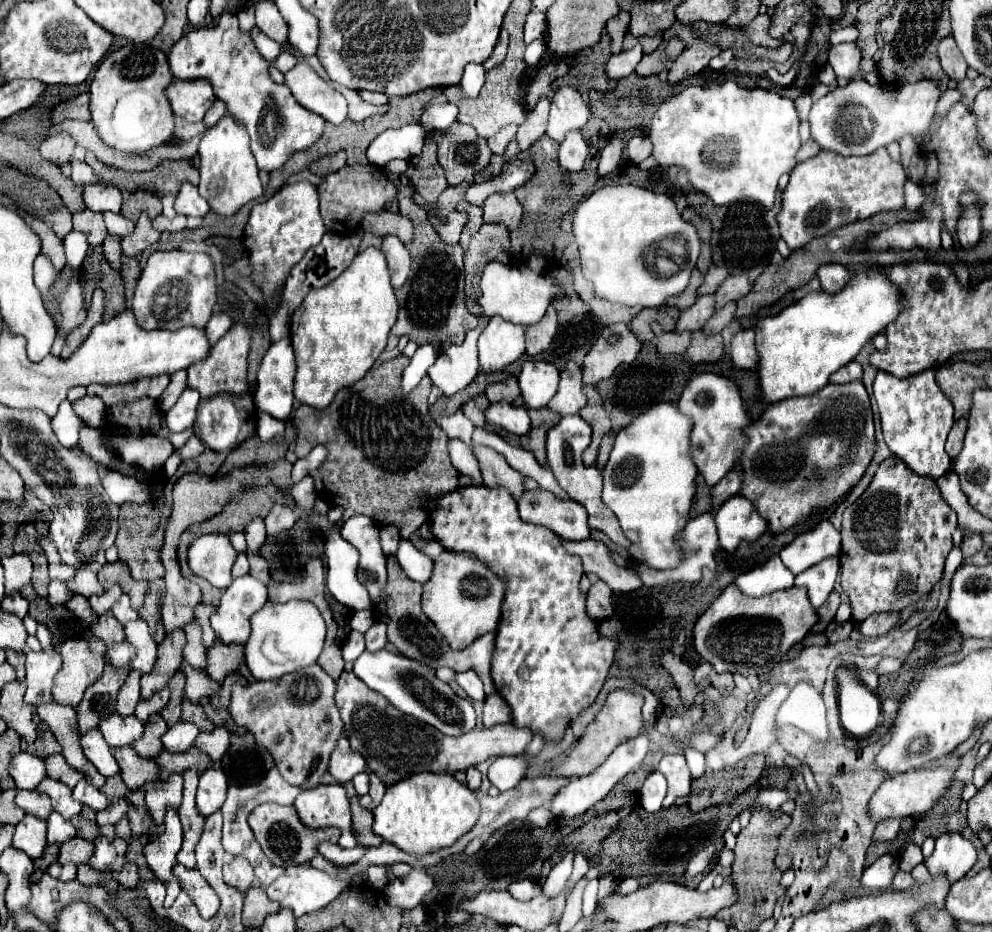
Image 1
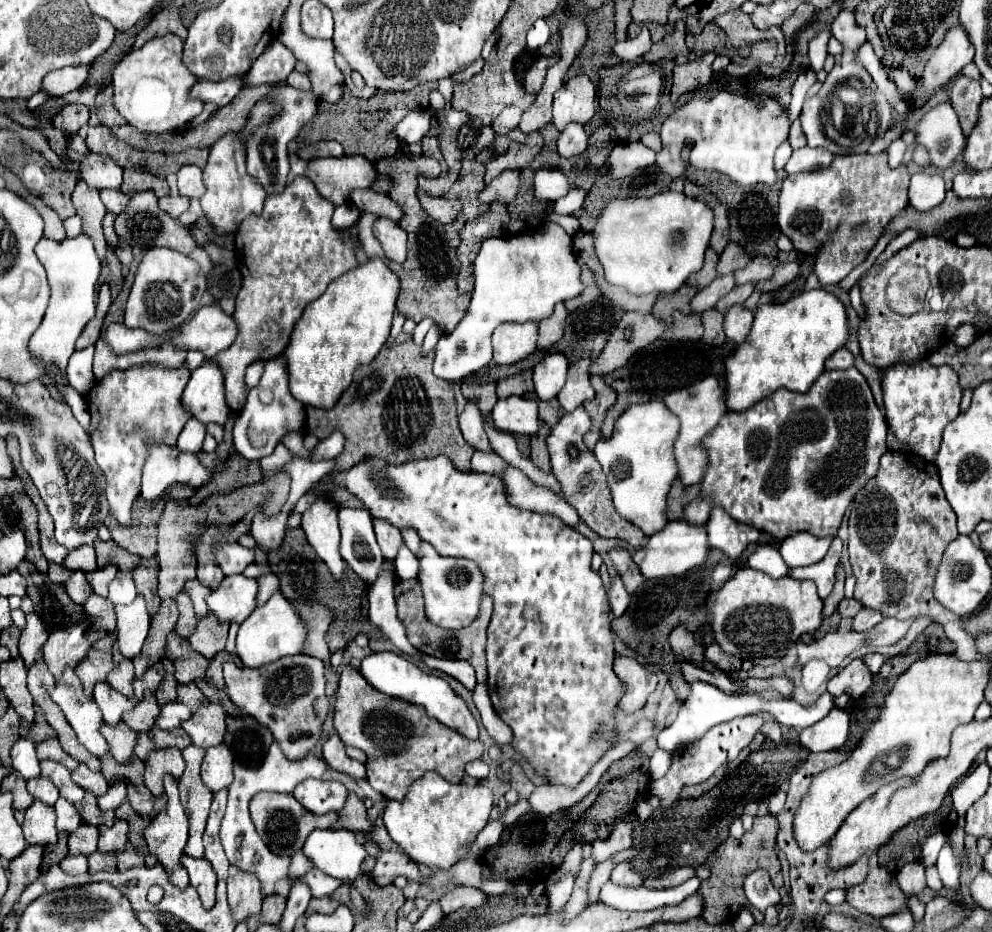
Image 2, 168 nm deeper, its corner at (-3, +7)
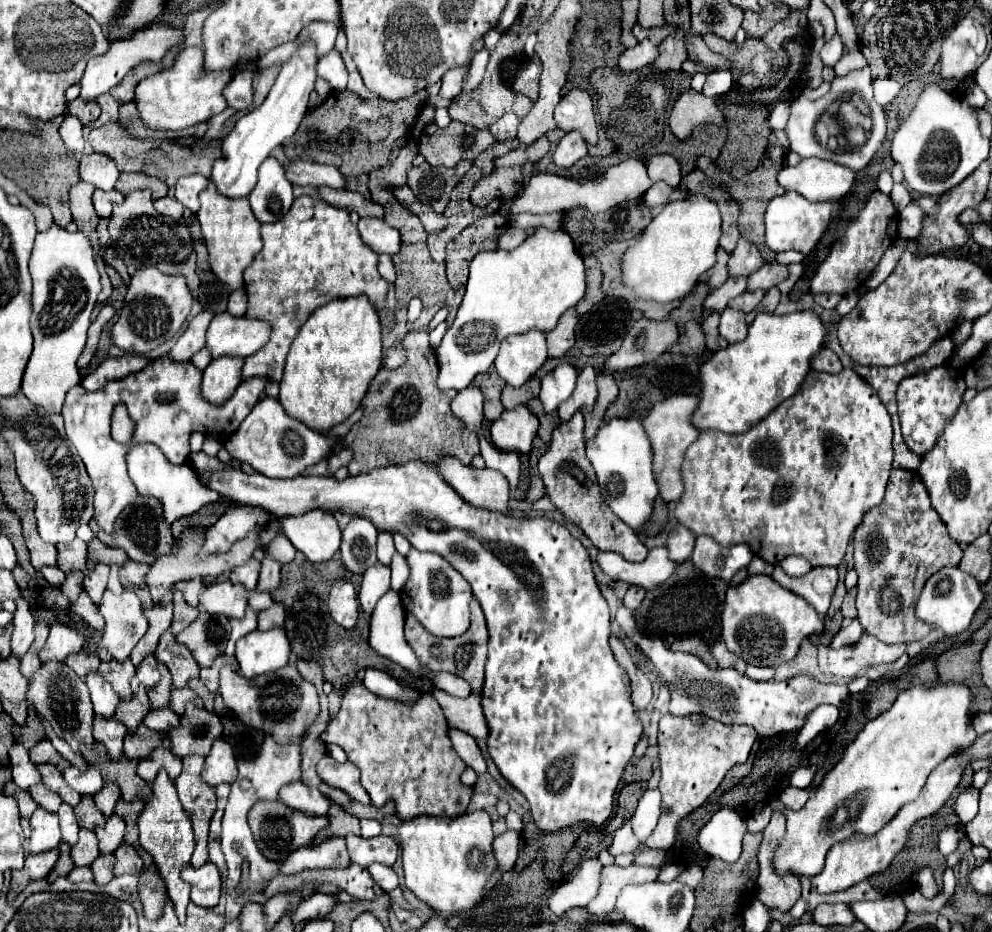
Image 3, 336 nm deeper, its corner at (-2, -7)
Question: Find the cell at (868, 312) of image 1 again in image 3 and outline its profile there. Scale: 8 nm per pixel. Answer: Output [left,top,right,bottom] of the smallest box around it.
[691,310,825,434]

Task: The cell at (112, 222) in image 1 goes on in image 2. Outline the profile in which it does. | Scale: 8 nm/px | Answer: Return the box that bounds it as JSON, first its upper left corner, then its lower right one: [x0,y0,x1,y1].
[100,190,128,214]

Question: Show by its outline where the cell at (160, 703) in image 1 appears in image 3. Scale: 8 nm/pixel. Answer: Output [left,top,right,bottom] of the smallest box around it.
[131,656,159,692]

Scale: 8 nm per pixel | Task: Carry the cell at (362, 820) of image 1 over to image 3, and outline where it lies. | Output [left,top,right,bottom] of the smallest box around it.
[327,804,359,836]

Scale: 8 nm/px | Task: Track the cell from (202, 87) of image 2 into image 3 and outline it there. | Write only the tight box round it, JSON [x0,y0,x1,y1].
[223,70,253,112]

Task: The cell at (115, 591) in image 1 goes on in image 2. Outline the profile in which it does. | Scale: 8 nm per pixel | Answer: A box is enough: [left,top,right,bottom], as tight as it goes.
[88,566,118,596]

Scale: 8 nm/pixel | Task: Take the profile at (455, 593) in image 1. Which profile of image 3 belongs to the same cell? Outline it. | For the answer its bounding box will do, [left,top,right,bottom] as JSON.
[399,548,473,636]

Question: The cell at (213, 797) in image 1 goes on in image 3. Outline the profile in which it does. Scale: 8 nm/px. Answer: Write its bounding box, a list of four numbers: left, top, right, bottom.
[203,740,237,786]

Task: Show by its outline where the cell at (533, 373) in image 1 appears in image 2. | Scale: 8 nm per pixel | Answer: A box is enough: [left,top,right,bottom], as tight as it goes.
[534,354,568,400]

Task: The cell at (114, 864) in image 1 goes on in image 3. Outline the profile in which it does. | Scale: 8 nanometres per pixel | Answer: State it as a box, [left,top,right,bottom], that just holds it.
[95,814,125,854]

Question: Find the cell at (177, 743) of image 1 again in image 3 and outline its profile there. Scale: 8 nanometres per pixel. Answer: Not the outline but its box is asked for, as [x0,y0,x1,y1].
[143,708,179,732]

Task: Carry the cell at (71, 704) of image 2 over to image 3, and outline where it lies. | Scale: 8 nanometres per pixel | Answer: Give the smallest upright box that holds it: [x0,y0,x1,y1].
[27,660,93,752]

